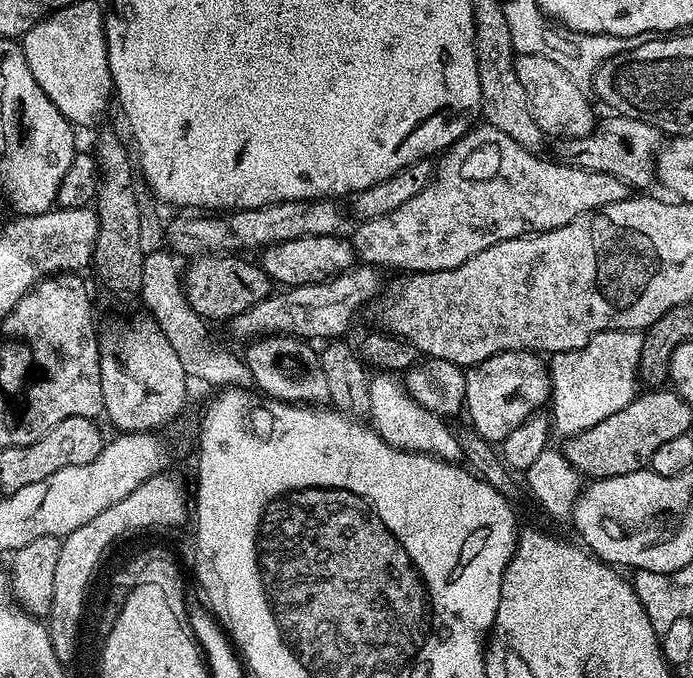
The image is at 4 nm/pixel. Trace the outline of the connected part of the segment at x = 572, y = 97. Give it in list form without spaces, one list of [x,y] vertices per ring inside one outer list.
[[[517,55],[516,69],[518,70],[518,82],[522,82],[522,91],[526,93],[526,106],[530,110],[530,114],[534,114],[534,122],[547,137],[578,138],[585,137],[593,131],[598,121],[597,114],[592,113],[593,101],[590,96],[590,101],[588,101],[588,96],[584,93],[585,89],[582,85],[570,78],[570,74],[558,66],[557,62],[544,57]]]

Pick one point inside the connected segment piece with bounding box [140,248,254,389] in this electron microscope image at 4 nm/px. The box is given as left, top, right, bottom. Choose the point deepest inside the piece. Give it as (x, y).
(162, 291)

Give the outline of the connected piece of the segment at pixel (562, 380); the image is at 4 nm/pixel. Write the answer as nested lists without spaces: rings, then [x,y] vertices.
[[[637,330],[635,332],[599,332],[597,336],[592,336],[590,342],[586,342],[586,346],[575,348],[569,352],[554,352],[551,353],[550,360],[550,375],[551,375],[551,397],[550,397],[550,416],[554,421],[554,428],[561,432],[561,437],[567,438],[576,435],[579,432],[586,430],[602,422],[610,414],[615,414],[622,409],[629,402],[635,399],[638,395],[638,366],[640,365],[640,355],[642,354],[642,342],[644,341],[643,331]]]

